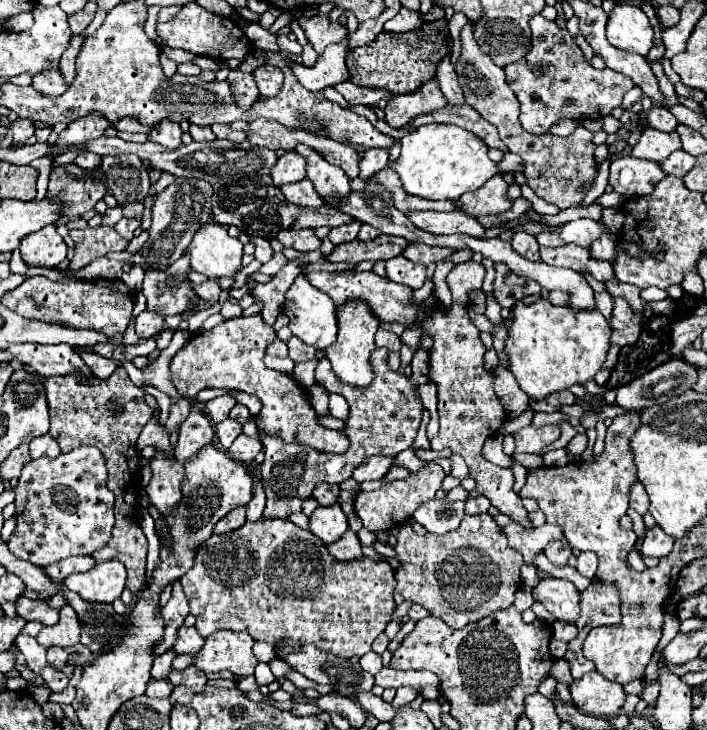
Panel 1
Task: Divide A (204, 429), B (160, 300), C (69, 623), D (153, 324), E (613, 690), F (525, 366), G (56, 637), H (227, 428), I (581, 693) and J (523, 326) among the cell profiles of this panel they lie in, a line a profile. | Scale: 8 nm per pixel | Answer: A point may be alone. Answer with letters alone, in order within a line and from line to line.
A
B
C G
D
E I
F J
H

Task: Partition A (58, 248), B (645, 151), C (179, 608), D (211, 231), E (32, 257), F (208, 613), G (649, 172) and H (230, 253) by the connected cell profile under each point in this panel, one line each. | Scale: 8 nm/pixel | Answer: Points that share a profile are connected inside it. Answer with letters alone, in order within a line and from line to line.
A E
B
C
D H
F
G

